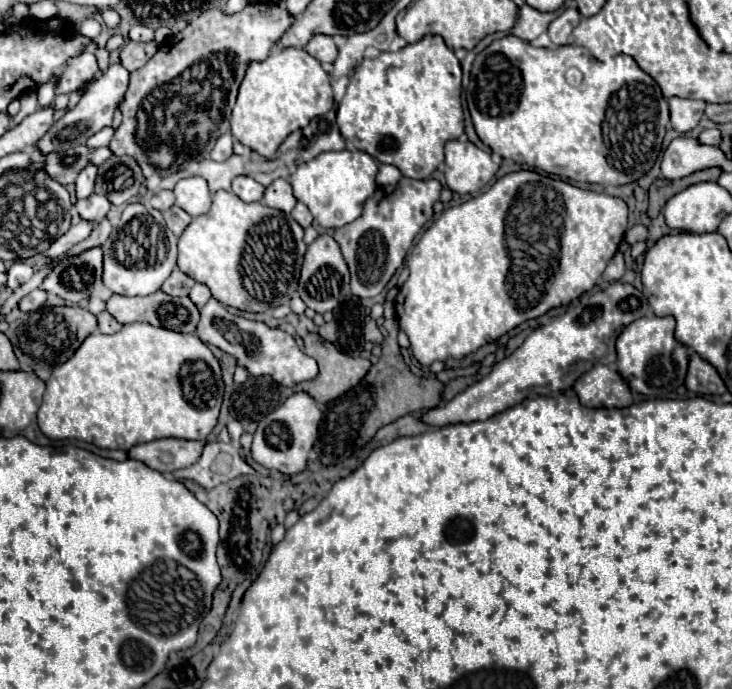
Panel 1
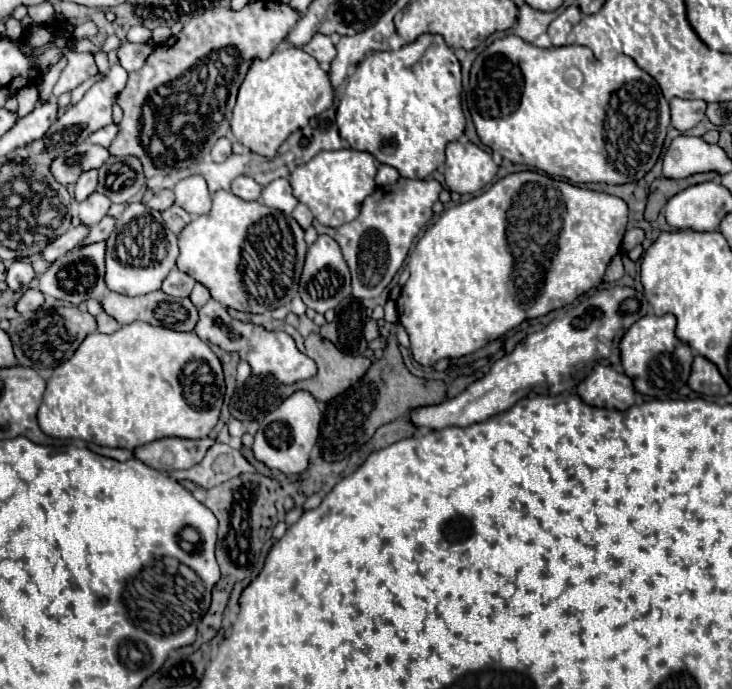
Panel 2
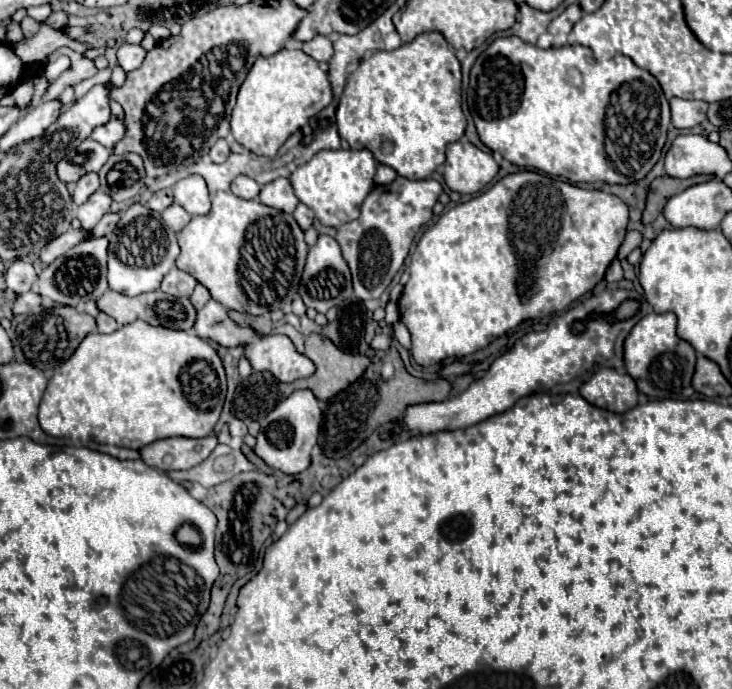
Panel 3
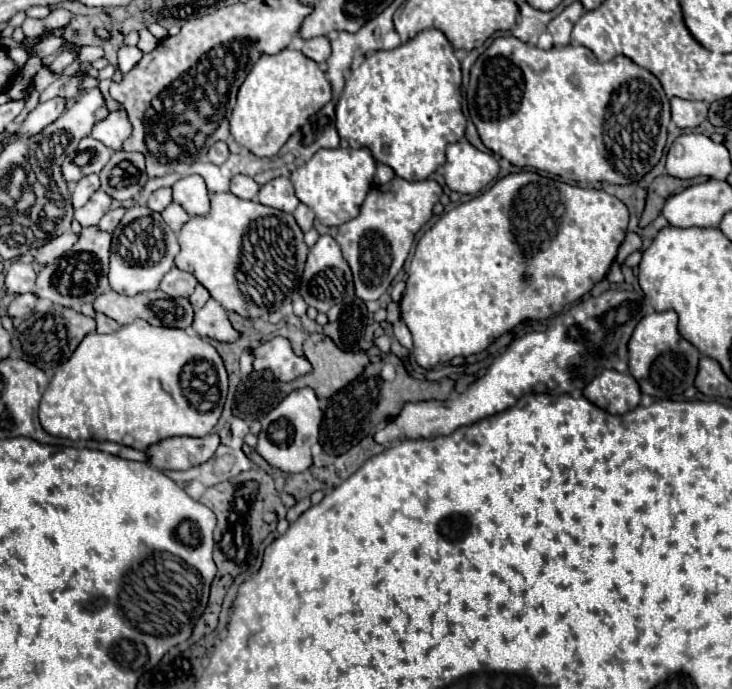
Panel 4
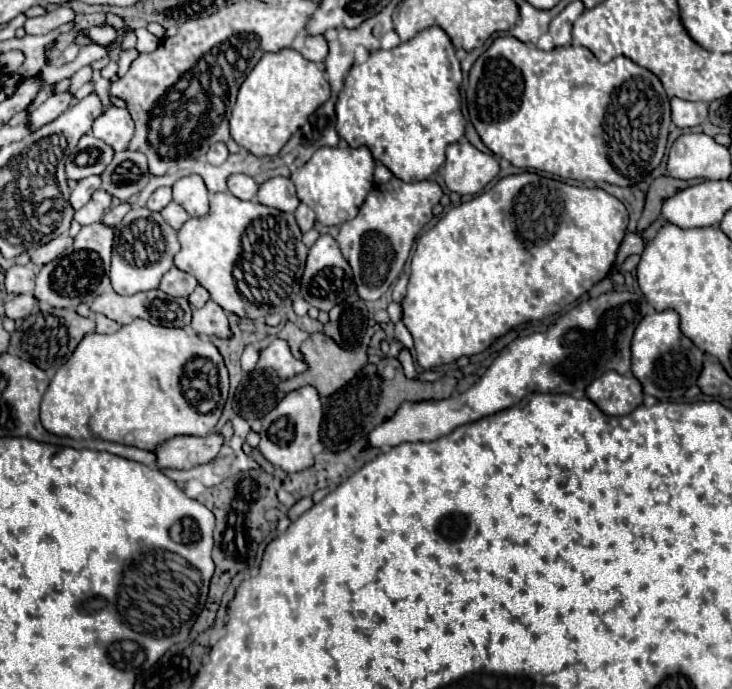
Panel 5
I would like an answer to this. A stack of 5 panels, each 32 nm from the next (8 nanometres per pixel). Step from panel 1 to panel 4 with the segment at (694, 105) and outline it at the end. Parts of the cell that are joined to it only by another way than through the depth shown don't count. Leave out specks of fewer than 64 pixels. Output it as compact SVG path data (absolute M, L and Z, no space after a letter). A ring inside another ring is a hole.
M672 98L672 120L678 128L700 126L708 118L708 102L690 102L682 98Z

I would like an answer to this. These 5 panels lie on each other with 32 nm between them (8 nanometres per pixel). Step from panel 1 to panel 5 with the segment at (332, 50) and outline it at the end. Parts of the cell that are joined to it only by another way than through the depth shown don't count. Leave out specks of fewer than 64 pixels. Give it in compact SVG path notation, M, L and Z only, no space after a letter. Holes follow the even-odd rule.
M316 34L316 36L306 36L304 40L304 46L300 48L300 54L306 58L306 60L312 60L312 62L322 62L328 54L328 42L324 36Z

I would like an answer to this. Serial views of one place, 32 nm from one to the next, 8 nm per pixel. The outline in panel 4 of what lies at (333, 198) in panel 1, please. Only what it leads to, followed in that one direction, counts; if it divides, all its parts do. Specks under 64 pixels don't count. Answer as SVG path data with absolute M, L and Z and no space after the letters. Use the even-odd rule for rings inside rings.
M322 148L308 164L292 172L292 184L302 204L310 206L324 226L340 226L358 216L358 210L372 186L376 160L368 148Z

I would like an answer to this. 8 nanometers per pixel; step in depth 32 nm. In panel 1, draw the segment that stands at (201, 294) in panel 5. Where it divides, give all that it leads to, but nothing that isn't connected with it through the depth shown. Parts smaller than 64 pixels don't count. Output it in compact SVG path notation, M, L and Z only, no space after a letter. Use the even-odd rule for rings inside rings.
M194 284L194 288L192 288L192 292L190 292L190 300L198 306L198 308L202 308L208 300L210 300L210 290L204 286L204 284Z

